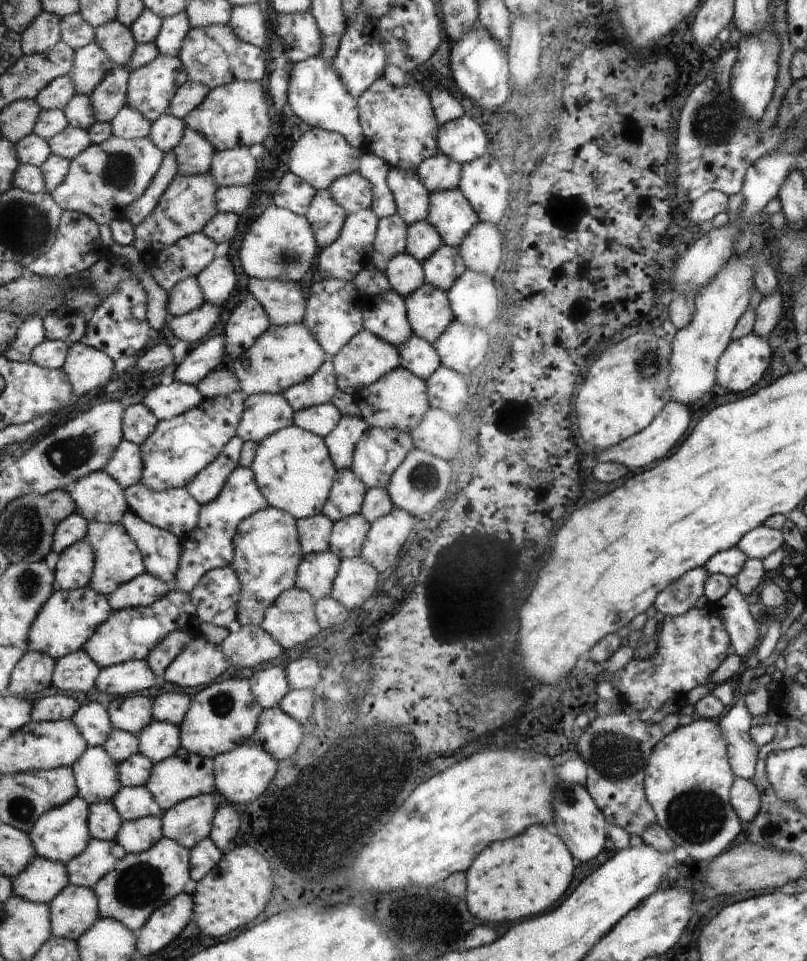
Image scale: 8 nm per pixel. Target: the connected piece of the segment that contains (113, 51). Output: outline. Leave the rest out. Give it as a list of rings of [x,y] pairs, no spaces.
[[[119,18],[97,29],[97,41],[118,67],[128,66],[139,46],[132,27]]]

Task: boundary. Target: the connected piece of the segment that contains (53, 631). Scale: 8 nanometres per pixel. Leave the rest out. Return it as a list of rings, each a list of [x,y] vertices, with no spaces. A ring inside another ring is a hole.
[[[90,585],[76,590],[57,589],[35,620],[29,638],[30,650],[49,654],[57,661],[81,651],[114,611],[110,597]]]

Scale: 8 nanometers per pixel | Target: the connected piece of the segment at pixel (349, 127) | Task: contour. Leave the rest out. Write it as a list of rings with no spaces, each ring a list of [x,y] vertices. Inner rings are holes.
[[[320,55],[297,62],[290,71],[287,104],[290,105],[294,115],[304,120],[306,124],[327,131],[339,132],[360,150],[363,132],[359,123],[358,100],[348,92],[343,81],[340,80],[334,63],[329,63]]]

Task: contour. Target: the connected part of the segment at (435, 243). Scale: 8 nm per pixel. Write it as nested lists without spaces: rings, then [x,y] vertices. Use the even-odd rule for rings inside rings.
[[[427,220],[411,224],[407,228],[407,250],[406,252],[415,257],[421,263],[428,260],[440,247],[443,239]]]

